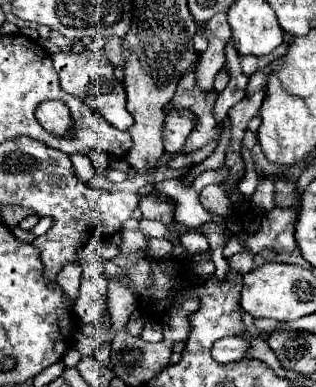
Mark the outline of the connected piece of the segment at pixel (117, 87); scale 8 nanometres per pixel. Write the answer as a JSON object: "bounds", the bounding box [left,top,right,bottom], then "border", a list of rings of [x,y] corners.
{"bounds":[52,50,134,130],"border":[[[84,50],[80,54],[56,52],[56,54],[52,54],[52,60],[54,60],[54,68],[60,76],[60,86],[66,92],[82,98],[88,106],[92,106],[98,114],[102,114],[118,130],[128,130],[134,124],[132,114],[126,110],[124,84],[120,78],[116,78],[112,62],[106,56],[106,50],[98,50],[98,52]]]}

